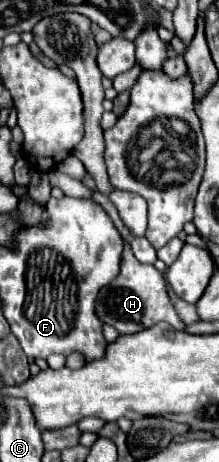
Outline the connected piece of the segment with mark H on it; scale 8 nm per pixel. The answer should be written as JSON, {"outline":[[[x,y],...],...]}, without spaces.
{"outline":[[[125,242],[119,276],[111,284],[107,284],[99,290],[95,312],[103,324],[113,326],[119,334],[135,334],[135,332],[141,332],[141,330],[155,326],[157,322],[167,322],[175,330],[185,330],[185,324],[179,320],[175,306],[167,294],[165,276],[155,266],[141,264],[133,256],[129,242]]]}

